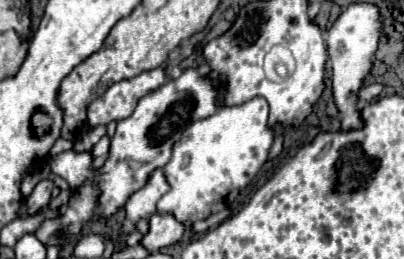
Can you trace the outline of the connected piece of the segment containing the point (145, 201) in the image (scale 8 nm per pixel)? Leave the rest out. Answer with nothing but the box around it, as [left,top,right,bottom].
[122,168,168,234]

